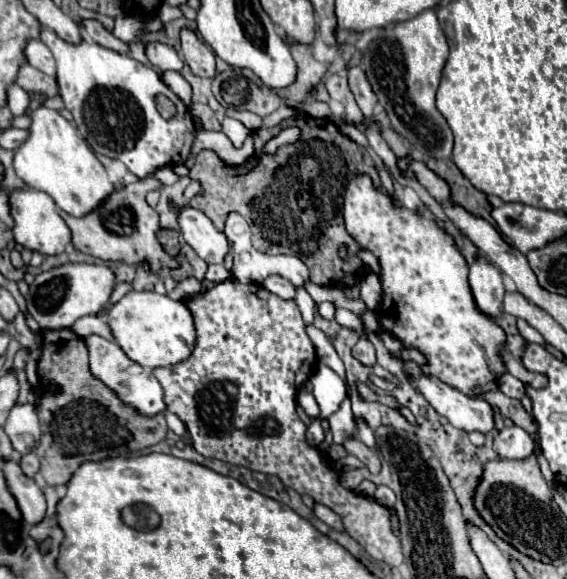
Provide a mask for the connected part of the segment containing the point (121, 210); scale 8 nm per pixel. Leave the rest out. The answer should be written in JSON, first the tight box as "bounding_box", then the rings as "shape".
{"bounding_box":[60,178,176,272],"shape":[[[146,178],[136,184],[128,184],[122,190],[112,192],[110,198],[100,208],[96,208],[94,212],[90,212],[84,218],[76,218],[76,216],[70,216],[64,210],[60,210],[62,220],[72,230],[72,244],[80,252],[90,254],[100,260],[126,262],[126,264],[136,264],[136,266],[148,264],[150,272],[162,272],[166,268],[168,270],[176,268],[174,258],[162,250],[162,246],[156,238],[156,230],[160,228],[158,212],[154,208],[150,208],[144,198],[148,190],[156,190],[156,188],[158,188],[156,178]]]}

